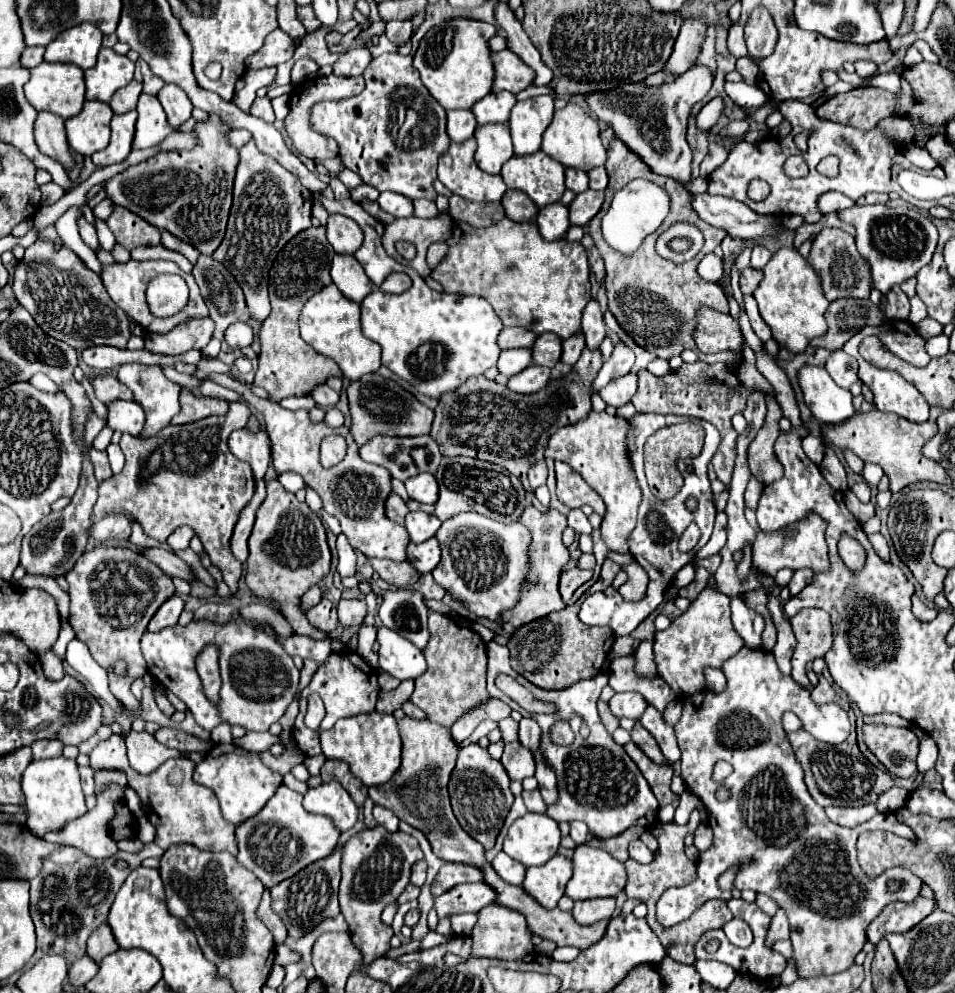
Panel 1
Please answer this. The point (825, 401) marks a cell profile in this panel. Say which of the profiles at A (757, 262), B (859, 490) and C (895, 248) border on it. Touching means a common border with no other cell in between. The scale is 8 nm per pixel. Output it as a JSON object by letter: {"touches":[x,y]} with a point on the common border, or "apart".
{"A":"apart","B":"apart","C":"apart"}

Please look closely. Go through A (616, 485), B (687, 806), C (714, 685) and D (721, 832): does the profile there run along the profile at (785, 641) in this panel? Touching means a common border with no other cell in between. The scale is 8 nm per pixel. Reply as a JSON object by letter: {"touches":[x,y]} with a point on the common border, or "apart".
{"A":"apart","B":"apart","C":"apart","D":{"touches":[778,665]}}

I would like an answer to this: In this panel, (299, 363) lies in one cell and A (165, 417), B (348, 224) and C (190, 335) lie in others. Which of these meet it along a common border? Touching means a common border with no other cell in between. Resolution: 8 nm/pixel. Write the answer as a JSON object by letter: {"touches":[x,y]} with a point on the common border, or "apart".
{"A":"apart","B":{"touches":[328,241]},"C":"apart"}

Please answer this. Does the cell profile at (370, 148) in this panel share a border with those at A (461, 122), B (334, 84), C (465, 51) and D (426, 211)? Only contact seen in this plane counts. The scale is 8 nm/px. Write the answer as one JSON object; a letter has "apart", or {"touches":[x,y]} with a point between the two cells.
{"A":{"touches":[445,127]},"B":{"touches":[332,100]},"C":{"touches":[425,86]},"D":{"touches":[425,198]}}

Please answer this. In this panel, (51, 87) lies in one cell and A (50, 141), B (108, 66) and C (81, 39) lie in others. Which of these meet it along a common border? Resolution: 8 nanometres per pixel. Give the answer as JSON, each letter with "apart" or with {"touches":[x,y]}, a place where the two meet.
{"A":{"touches":[53,113]},"B":{"touches":[84,84]},"C":{"touches":[64,62]}}

